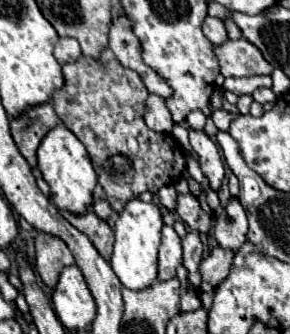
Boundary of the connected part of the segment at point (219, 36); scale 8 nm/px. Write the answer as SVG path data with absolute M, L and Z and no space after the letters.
M206 17L204 25L202 25L202 31L204 35L212 41L212 45L224 45L228 41L228 35L226 35L226 29L224 29L224 23L220 19L214 19L214 17Z

